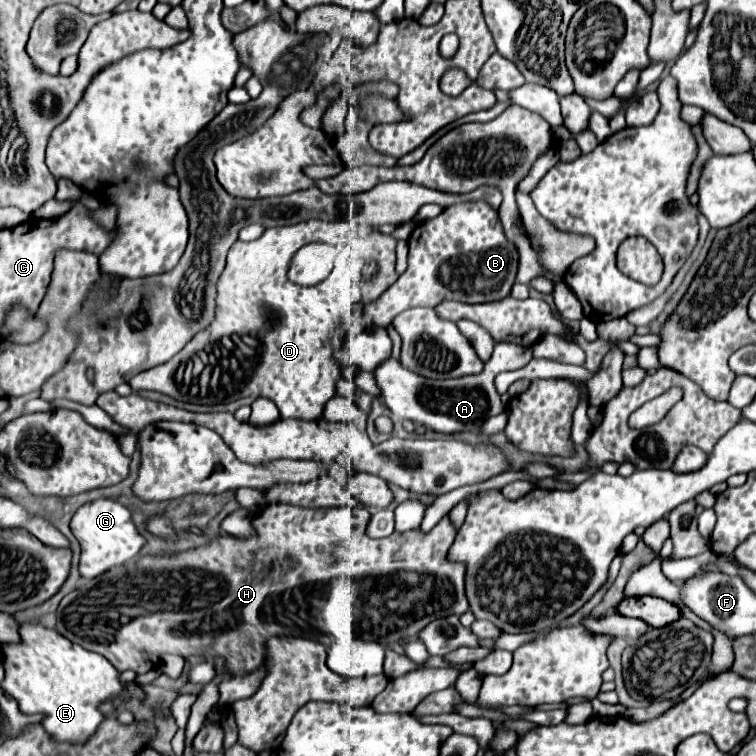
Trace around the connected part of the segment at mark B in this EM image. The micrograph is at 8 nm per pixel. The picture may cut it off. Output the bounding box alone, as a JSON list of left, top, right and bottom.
[364,202,518,326]

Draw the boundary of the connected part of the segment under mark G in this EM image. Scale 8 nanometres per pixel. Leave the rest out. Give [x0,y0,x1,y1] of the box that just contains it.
[70,498,146,578]

